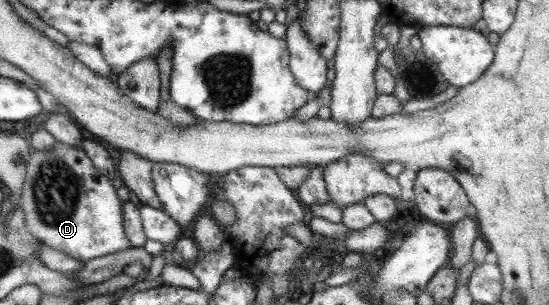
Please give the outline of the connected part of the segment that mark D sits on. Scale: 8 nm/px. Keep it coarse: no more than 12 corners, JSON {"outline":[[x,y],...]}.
{"outline":[[80,144],[31,150],[29,237],[81,262],[130,247]]}

